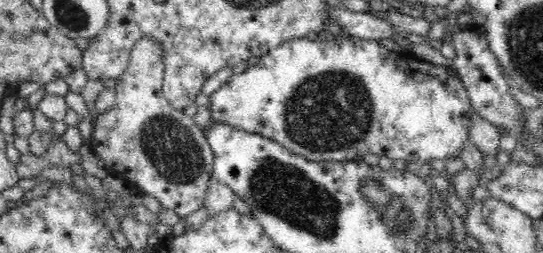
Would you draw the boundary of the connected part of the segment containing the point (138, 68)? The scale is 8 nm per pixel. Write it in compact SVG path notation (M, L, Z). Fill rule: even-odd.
M141 38L134 46L127 68L117 78L114 105L96 116L94 131L90 140L91 148L105 163L108 174L123 175L127 183L135 186L143 195L157 198L165 208L172 208L183 219L203 208L205 191L208 188L214 169L215 155L211 150L206 129L197 125L193 117L173 108L162 90L163 52L159 44L149 38Z

